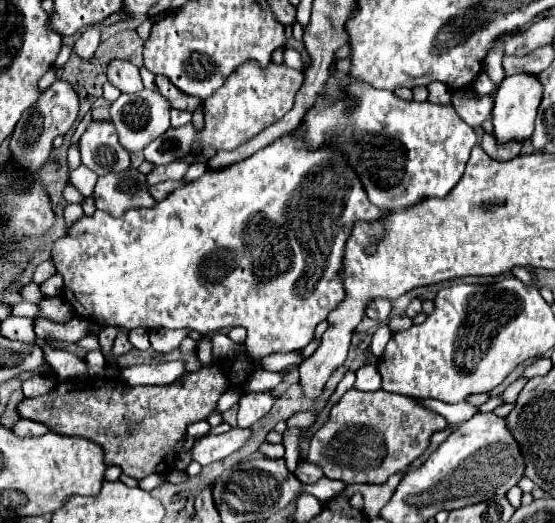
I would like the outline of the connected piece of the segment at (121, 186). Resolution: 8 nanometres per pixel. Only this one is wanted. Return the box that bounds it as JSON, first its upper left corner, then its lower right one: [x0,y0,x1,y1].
[95,169,157,217]

